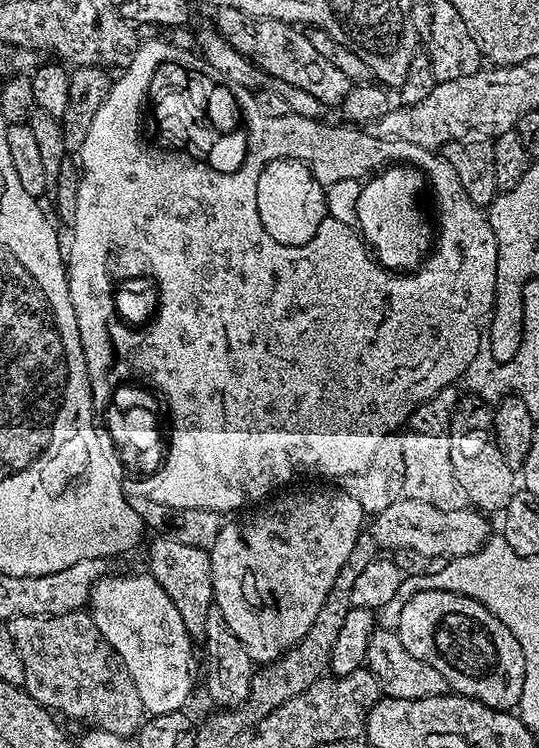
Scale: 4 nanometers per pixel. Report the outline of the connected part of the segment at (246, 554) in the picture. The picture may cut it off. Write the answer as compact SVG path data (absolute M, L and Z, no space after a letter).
M343 487L312 488L309 492L287 492L273 495L267 502L232 518L237 518L237 520L229 519L224 522L208 552L212 567L212 595L215 607L220 609L226 626L230 626L230 630L234 632L234 638L238 638L238 642L246 648L246 654L260 666L270 663L271 660L279 660L281 656L286 655L307 634L310 626L314 626L314 618L318 618L318 610L322 610L322 606L330 594L330 586L334 586L334 578L338 578L338 570L342 570L342 562L346 562L346 558L350 558L350 550L354 550L354 542L358 542L358 538L362 535L363 528L360 527L363 524L365 527L366 524L366 514L362 510L362 506L358 506L358 502L354 502L354 498L350 498L350 494Z

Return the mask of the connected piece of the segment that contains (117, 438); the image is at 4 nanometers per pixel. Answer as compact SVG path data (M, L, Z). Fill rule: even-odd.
M124 382L112 389L110 399L106 411L103 413L102 419L108 427L107 439L112 439L111 447L114 449L114 455L120 461L120 467L124 469L129 477L147 478L153 476L160 471L166 459L166 440L160 437L160 412L162 416L162 408L156 405L158 396L155 391L149 390L147 387L141 386L136 382Z

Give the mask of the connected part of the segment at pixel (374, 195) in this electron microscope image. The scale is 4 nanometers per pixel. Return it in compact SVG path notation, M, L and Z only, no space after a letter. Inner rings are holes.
M388 166L377 171L368 182L356 200L357 221L355 220L359 231L366 234L368 251L384 268L395 266L399 272L412 274L410 264L420 260L420 254L428 244L428 234L434 230L434 216L430 211L429 201L428 204L424 201L426 177L418 168Z

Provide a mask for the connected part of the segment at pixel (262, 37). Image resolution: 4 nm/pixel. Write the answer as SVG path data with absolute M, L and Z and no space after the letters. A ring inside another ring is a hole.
M237 8L215 9L214 16L218 34L222 34L222 38L226 38L226 42L238 50L238 54L245 56L266 75L292 84L298 90L306 90L306 94L314 94L314 98L325 106L343 105L346 94L354 86L352 81L342 74L342 70L338 70L338 66L333 66L327 58L318 54L318 50L314 50L314 46L310 46L307 35L299 27L280 20L263 20Z

